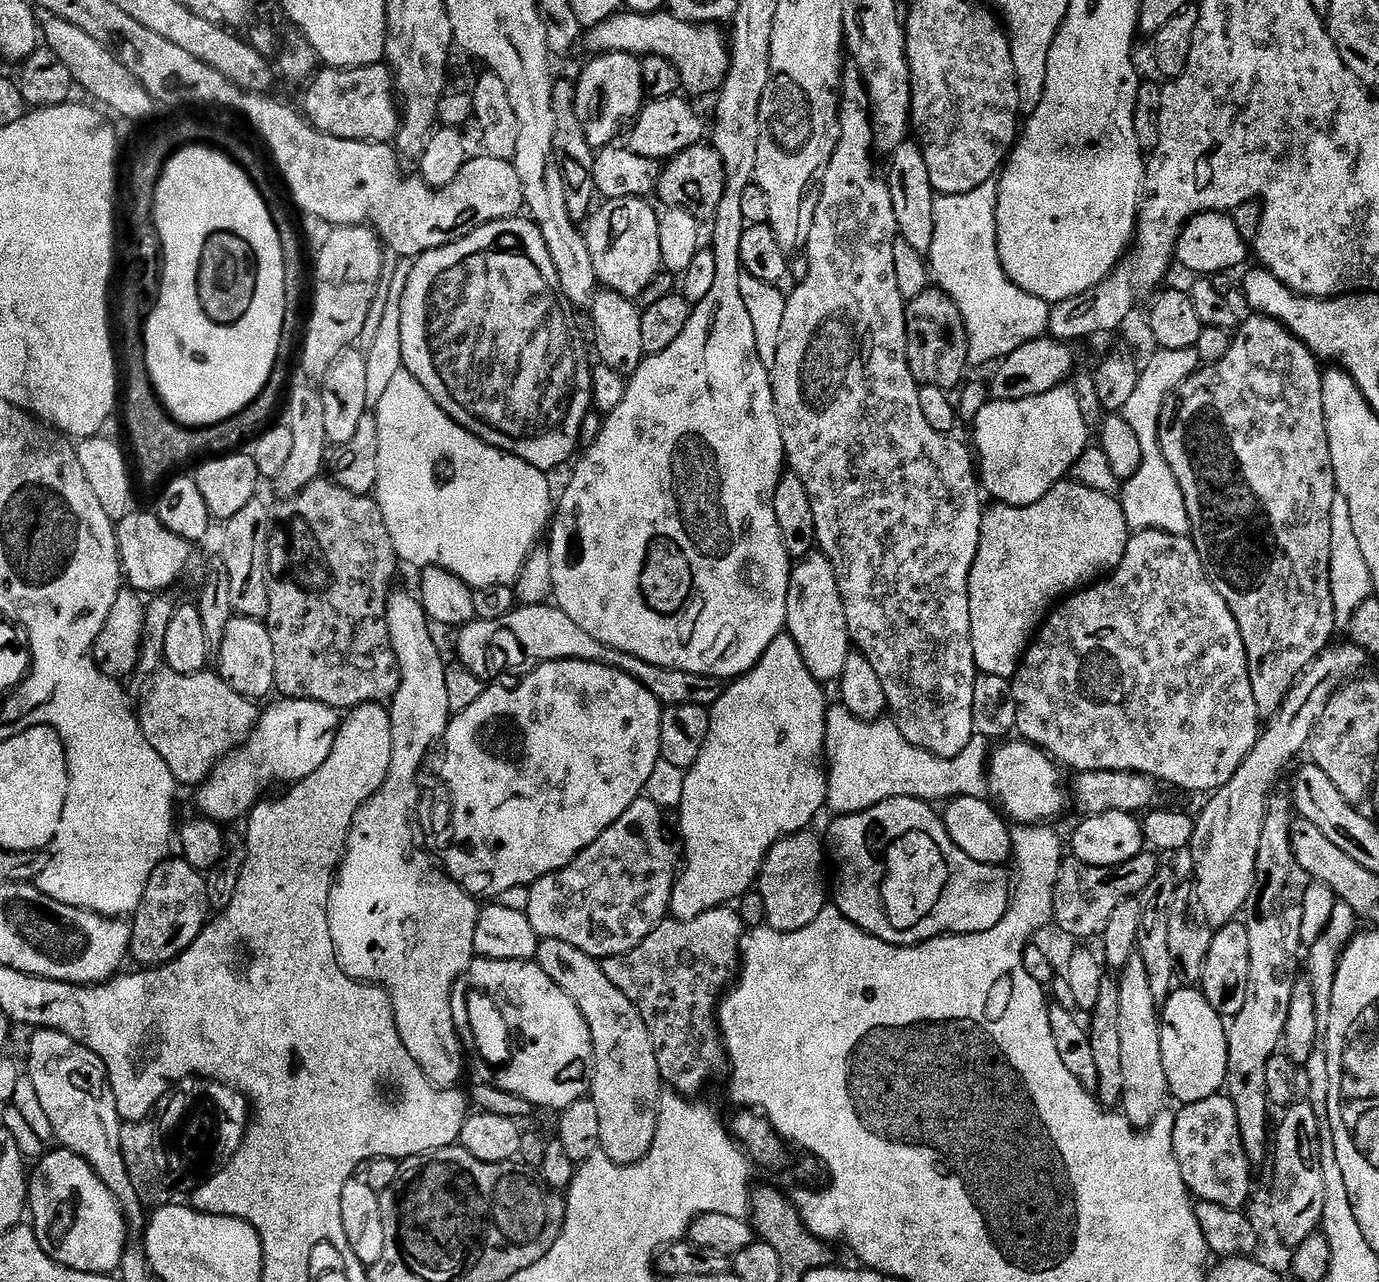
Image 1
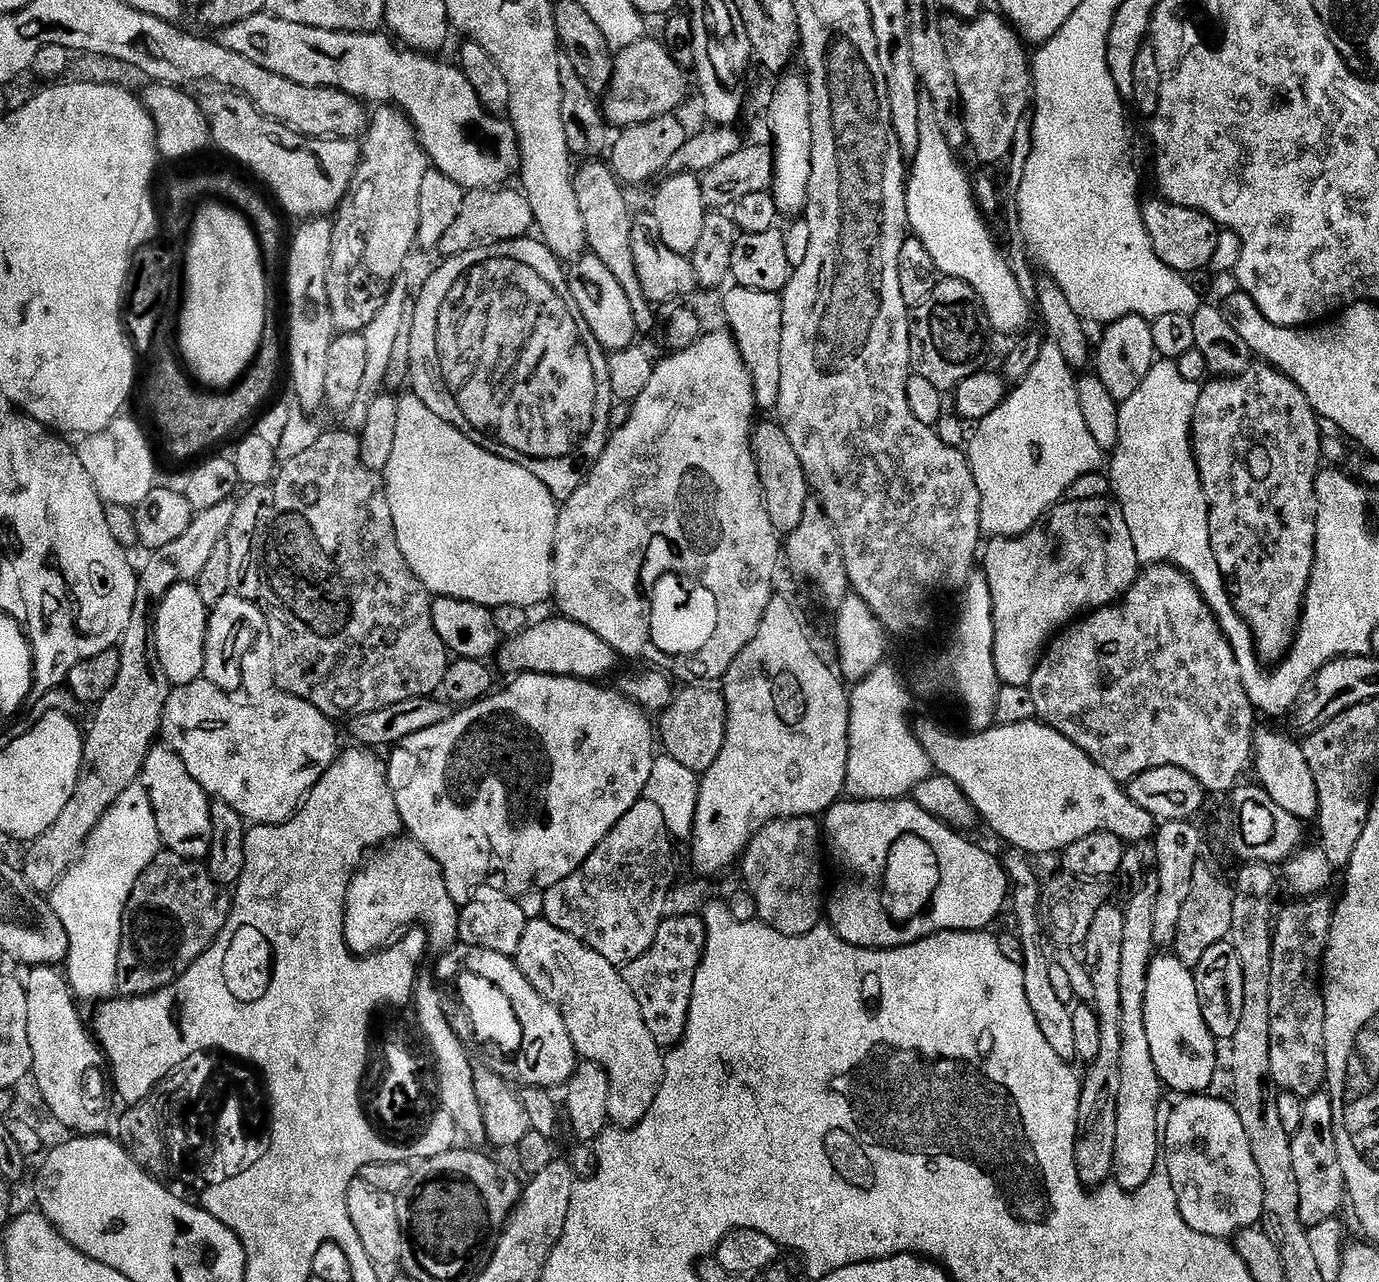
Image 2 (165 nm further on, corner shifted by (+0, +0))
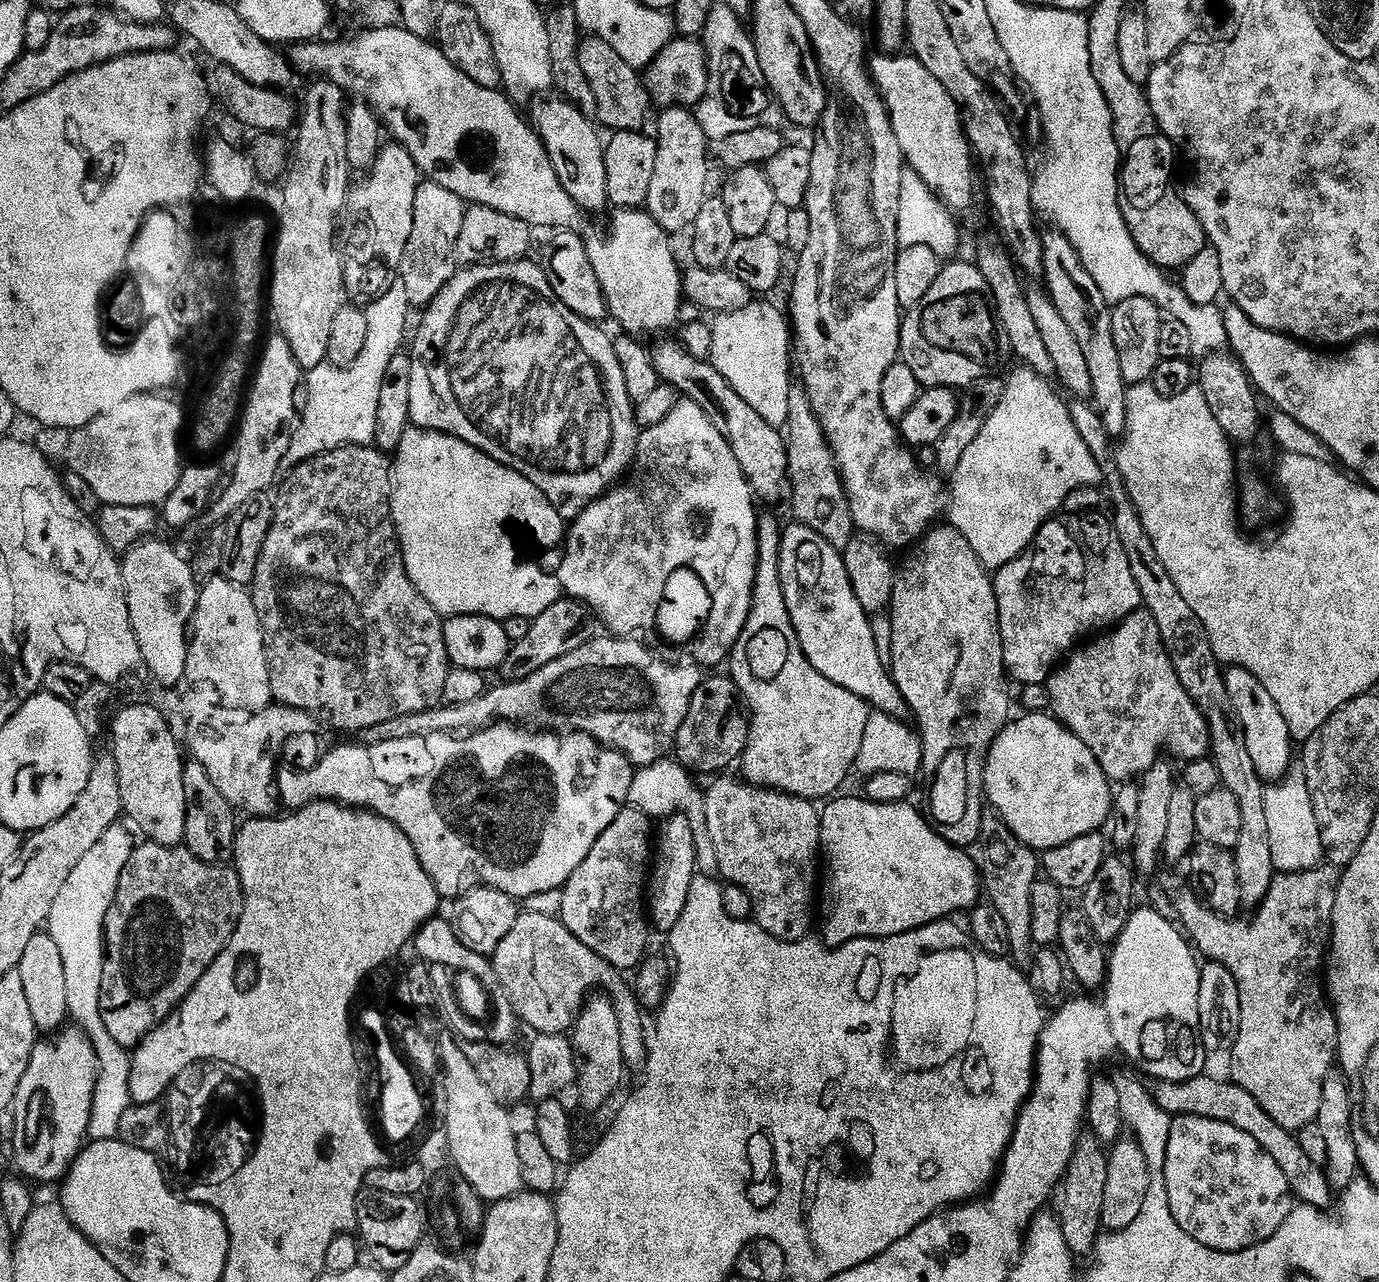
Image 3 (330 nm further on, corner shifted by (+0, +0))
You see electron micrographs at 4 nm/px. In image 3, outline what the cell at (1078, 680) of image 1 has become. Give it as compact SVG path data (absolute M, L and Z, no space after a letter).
M1147 610L1131 612L1107 634L1097 636L1100 637L1093 644L1077 647L1049 676L1047 687L1051 715L1073 736L1082 738L1112 782L1135 781L1165 754L1180 762L1205 759L1210 752L1206 718L1202 718L1198 706L1190 694L1186 694L1186 686L1178 682L1162 634L1158 634L1158 622L1154 622L1151 614Z

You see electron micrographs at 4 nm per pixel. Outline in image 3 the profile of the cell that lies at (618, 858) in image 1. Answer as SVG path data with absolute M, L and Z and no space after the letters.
M626 806L602 830L598 842L586 854L586 862L570 874L570 878L562 889L562 910L559 919L594 954L606 961L612 968L619 970L621 973L628 974L631 968L639 969L645 963L644 951L648 948L648 932L650 933L650 921L646 915L646 881L650 875L650 861L654 856L654 828L652 832L653 821L649 819L642 810L631 806Z

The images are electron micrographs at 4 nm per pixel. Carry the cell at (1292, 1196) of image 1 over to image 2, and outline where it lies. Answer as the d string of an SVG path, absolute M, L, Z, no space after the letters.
M1321 1090L1304 1100L1302 1126L1292 1137L1294 1154L1294 1174L1298 1178L1298 1214L1302 1214L1305 1228L1313 1228L1327 1220L1335 1220L1341 1214L1340 1207L1345 1207L1348 1187L1342 1174L1342 1162L1338 1158L1338 1142L1334 1138L1334 1106L1327 1091Z

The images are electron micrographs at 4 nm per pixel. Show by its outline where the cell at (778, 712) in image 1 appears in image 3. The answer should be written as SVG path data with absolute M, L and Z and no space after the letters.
M761 515L756 521L756 530L758 554L752 609L730 657L732 681L738 686L750 713L748 745L742 757L742 776L749 784L757 784L760 788L774 788L777 792L785 792L813 802L821 802L820 800L824 799L827 801L841 791L839 788L843 786L844 779L850 774L853 775L858 750L862 747L862 734L866 734L870 709L865 700L850 694L850 690L842 690L842 686L830 682L830 678L818 674L818 670L810 666L790 622L786 598L780 585L782 524L772 516Z

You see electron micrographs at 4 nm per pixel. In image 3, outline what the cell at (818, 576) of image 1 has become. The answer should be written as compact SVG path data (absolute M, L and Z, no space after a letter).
M793 386L790 390L790 414L786 425L786 443L788 445L788 482L790 485L790 496L792 492L792 512L797 521L810 530L817 532L830 546L843 550L854 539L854 525L848 499L844 493L844 483L840 477L840 469L836 466L836 459L832 448L828 445L826 434L810 406L810 398L803 386Z

